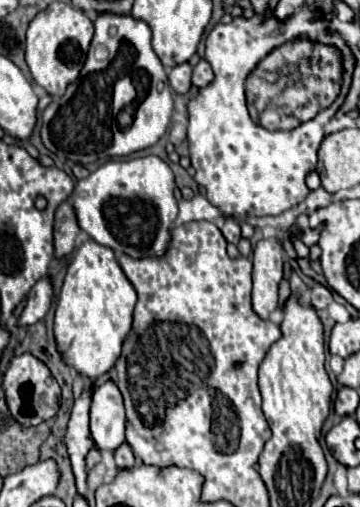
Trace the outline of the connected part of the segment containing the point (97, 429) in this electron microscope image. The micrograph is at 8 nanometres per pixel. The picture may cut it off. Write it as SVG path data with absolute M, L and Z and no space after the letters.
M105 381L93 393L91 439L97 449L113 451L125 441L125 409L115 381Z

